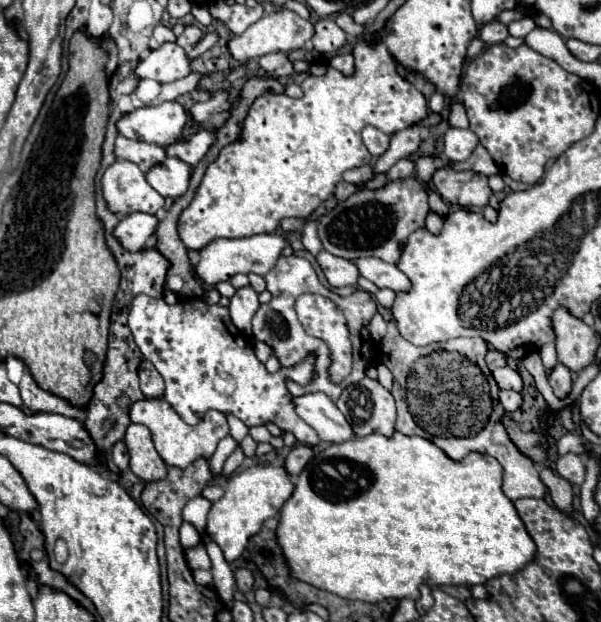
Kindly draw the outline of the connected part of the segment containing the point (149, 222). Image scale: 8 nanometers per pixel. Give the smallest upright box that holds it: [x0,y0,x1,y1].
[112,212,158,252]

